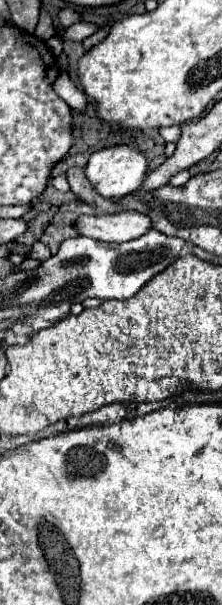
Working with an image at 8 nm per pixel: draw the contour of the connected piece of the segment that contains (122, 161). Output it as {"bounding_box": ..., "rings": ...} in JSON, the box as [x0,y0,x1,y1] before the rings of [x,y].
{"bounding_box":[86,145,148,199],"rings":[[[116,145],[90,155],[86,179],[104,199],[122,199],[138,189],[148,171],[144,155],[128,145]]]}

